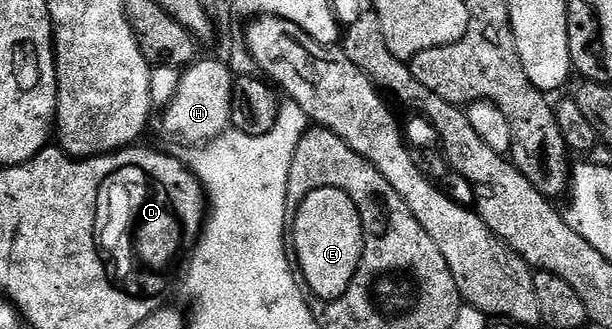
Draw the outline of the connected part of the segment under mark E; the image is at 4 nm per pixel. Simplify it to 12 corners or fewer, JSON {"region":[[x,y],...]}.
{"region":[[340,189],[313,190],[290,236],[320,302],[347,290],[360,213]]}

